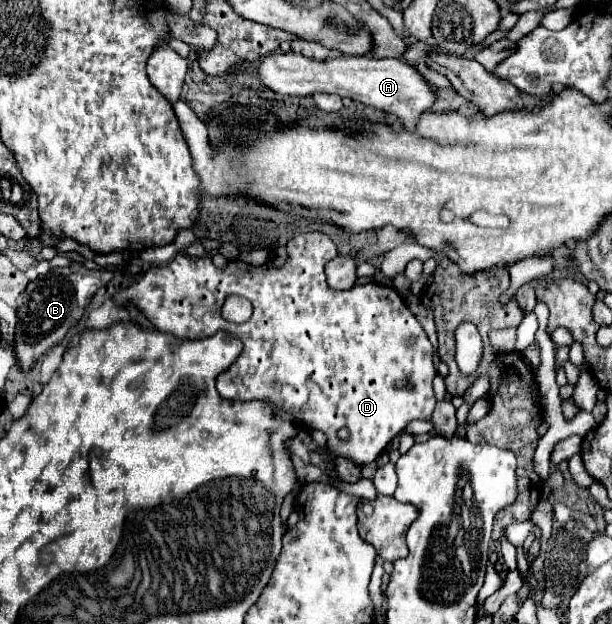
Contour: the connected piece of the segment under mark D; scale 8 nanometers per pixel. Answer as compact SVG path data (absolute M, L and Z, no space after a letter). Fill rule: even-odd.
M305 232L305 234L295 234L289 242L287 242L287 254L289 254L289 260L281 266L281 268L275 268L271 262L263 264L263 266L253 266L253 264L247 264L247 262L241 262L241 260L231 260L229 262L229 268L225 270L217 270L213 264L211 264L211 258L209 256L203 256L203 258L189 258L185 254L177 254L175 260L171 260L167 266L153 266L149 268L147 272L143 272L137 282L125 290L119 290L117 294L113 294L113 302L127 308L129 304L137 306L145 318L159 330L159 332L167 332L167 334L173 334L177 338L183 338L183 340L201 340L201 338L207 338L207 336L213 336L217 332L227 332L227 334L233 334L237 336L241 342L243 342L243 352L241 356L237 358L235 364L231 364L225 372L221 372L215 380L215 386L217 386L217 392L221 398L229 398L229 400L263 400L263 402L269 402L269 404L279 404L279 410L285 410L293 420L295 424L301 428L301 430L321 430L325 432L327 436L327 448L335 454L335 456L343 456L343 458L351 458L357 466L363 466L363 464L369 464L369 462L375 462L377 456L385 450L385 446L415 418L419 420L429 420L431 418L431 412L435 408L435 396L433 396L433 376L435 376L435 366L433 366L433 346L425 334L425 330L421 328L419 320L411 314L411 310L407 308L407 304L401 300L399 292L391 286L383 286L383 284L375 284L375 282L367 282L367 284L357 284L349 290L331 290L325 282L325 272L323 272L323 266L335 258L335 244L323 234L323 232ZM229 294L237 294L237 296L243 296L247 298L251 304L253 304L253 316L245 322L245 324L231 324L227 320L223 320L221 316L221 306L223 306L223 300L225 296ZM397 380L411 380L413 384L413 390L405 390L405 388L397 388L395 382ZM347 426L351 436L347 442L341 442L337 438L337 430Z

